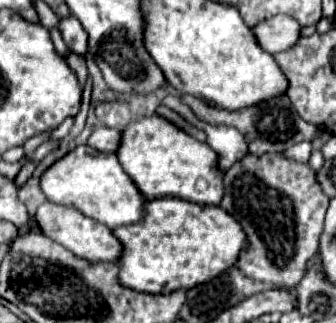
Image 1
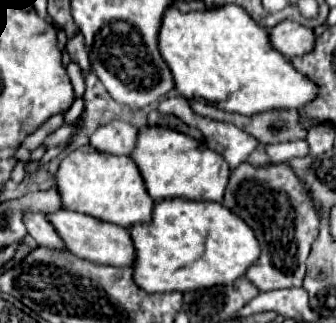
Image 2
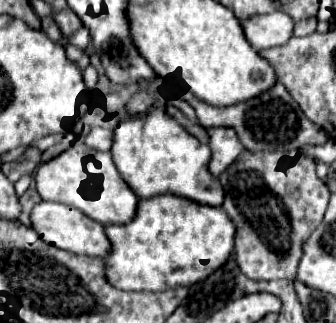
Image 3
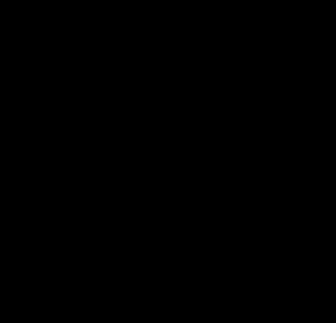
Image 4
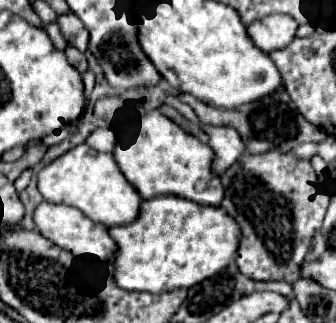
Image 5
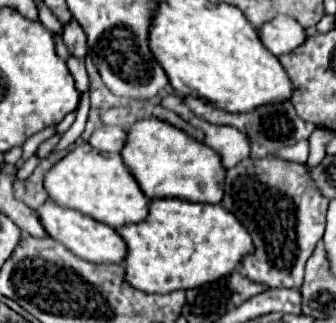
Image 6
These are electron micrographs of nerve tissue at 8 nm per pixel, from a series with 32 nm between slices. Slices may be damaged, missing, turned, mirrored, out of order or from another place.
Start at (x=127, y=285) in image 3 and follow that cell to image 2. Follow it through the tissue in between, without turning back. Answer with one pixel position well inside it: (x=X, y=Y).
(x=190, y=246)

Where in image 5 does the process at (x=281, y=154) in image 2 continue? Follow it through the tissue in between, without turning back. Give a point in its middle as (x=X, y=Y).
(x=304, y=151)

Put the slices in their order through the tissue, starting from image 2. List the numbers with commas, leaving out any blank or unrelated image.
2, 6, 1, 5, 3

